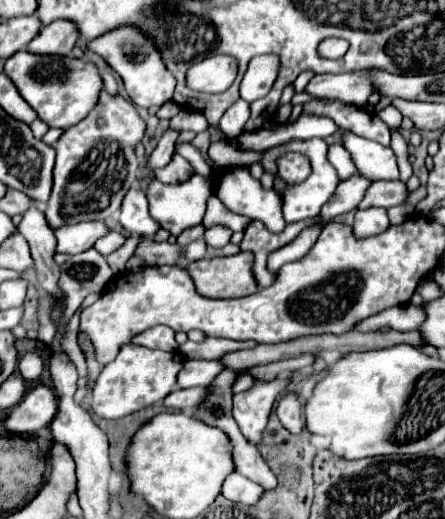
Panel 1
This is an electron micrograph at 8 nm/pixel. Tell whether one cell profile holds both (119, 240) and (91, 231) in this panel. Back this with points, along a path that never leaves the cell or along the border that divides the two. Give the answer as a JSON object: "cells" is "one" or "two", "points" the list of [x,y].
{"cells":"two","points":[[93,248],[95,242],[99,241],[99,238],[103,238],[103,236],[110,234],[112,231]]}

